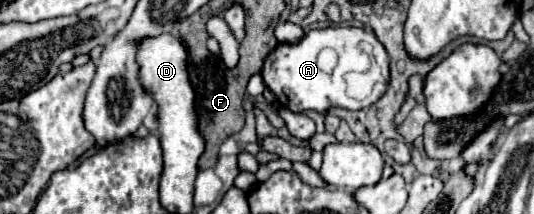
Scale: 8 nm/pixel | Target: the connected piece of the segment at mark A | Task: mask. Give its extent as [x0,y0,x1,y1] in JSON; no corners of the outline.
[261,28,389,112]

